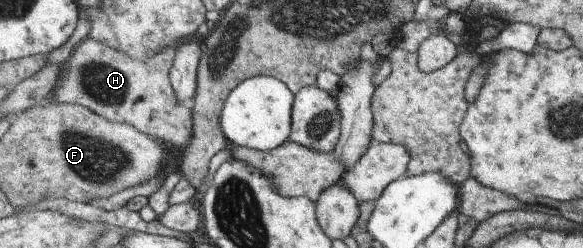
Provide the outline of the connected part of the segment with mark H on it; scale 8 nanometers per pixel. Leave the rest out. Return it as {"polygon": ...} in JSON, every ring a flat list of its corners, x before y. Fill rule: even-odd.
{"polygon":[[94,38,85,39,75,47,65,62,63,71,66,72,63,73,54,91,54,100,89,107,98,115,113,122,133,125,159,141,168,141,168,143,171,141,177,148,185,148,193,136,193,108,177,100,177,93,171,82,170,72,176,52,176,47,170,46,163,52,154,54,150,59,139,60,126,52,110,47,103,41]]}

